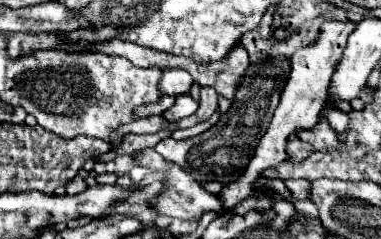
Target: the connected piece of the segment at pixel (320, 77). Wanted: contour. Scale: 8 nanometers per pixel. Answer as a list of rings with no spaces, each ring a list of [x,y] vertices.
[[[325,21],[321,25],[321,33],[319,39],[311,45],[311,47],[303,47],[299,51],[295,51],[295,55],[291,57],[291,73],[287,79],[287,85],[281,93],[281,103],[273,113],[269,129],[265,131],[265,135],[261,137],[253,159],[249,161],[249,165],[245,167],[245,171],[235,179],[223,185],[219,199],[223,199],[223,207],[235,207],[235,203],[243,201],[245,197],[251,195],[253,191],[253,183],[261,177],[261,173],[269,167],[279,165],[281,161],[287,159],[287,139],[289,135],[295,135],[301,129],[311,129],[317,119],[319,113],[323,109],[323,105],[329,99],[329,83],[331,83],[331,75],[335,71],[335,65],[339,63],[341,55],[343,55],[343,47],[347,43],[347,37],[353,33],[355,23],[347,21],[347,23],[337,23],[337,21]]]

